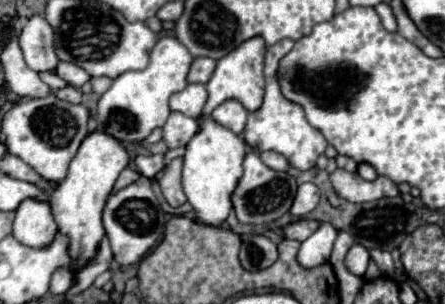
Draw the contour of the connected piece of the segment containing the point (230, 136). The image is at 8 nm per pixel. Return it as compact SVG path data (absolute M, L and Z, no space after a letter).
M205 118L201 124L201 132L193 136L185 150L183 164L183 190L187 202L195 212L195 222L203 226L219 228L229 212L233 210L231 194L243 174L243 158L245 158L245 140L235 136L231 130L215 124L211 118Z

